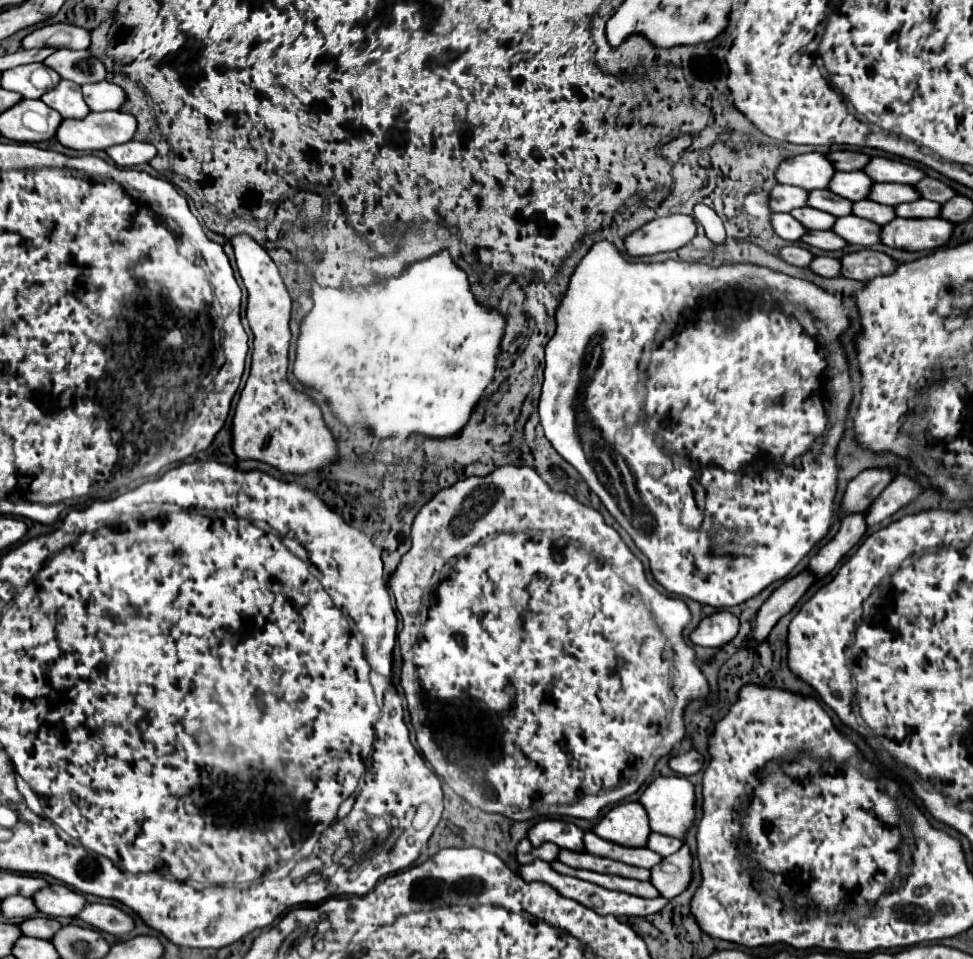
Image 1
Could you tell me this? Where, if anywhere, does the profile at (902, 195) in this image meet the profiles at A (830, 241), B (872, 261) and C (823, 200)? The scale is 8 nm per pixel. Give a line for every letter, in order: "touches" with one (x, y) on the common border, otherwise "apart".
A: apart
B: apart
C: apart

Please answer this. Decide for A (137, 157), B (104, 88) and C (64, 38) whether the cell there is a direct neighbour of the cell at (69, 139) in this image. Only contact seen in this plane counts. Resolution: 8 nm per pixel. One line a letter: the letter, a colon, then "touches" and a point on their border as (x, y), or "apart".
A: touches (119, 143)
B: touches (106, 110)
C: apart

